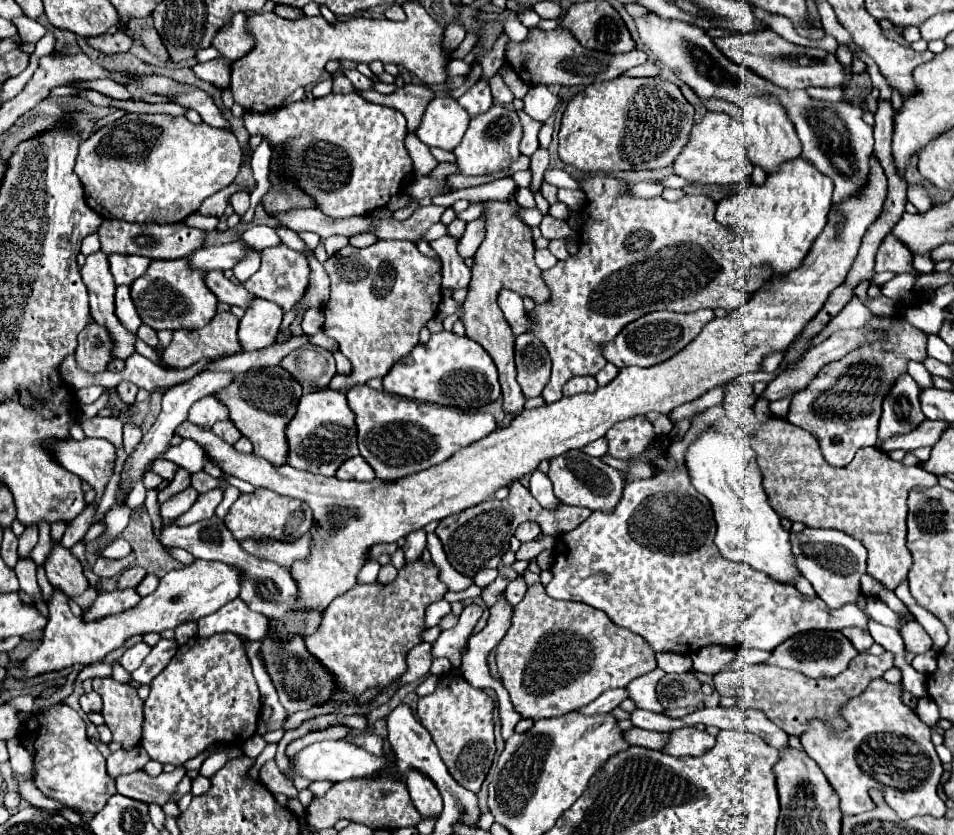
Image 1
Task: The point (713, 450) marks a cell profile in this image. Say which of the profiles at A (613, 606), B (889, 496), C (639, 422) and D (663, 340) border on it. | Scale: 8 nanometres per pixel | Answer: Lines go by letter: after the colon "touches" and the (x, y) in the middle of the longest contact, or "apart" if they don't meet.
A: touches (717, 545)
B: touches (764, 488)
C: apart
D: apart

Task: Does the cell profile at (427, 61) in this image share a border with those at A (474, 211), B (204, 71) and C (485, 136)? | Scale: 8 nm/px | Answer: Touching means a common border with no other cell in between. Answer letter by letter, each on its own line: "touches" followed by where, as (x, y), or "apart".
A: apart
B: touches (229, 74)
C: apart

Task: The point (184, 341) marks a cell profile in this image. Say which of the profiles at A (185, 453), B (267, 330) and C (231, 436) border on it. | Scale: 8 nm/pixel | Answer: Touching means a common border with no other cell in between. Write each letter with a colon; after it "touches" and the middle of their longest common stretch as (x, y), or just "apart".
A: apart
B: touches (237, 336)
C: apart

